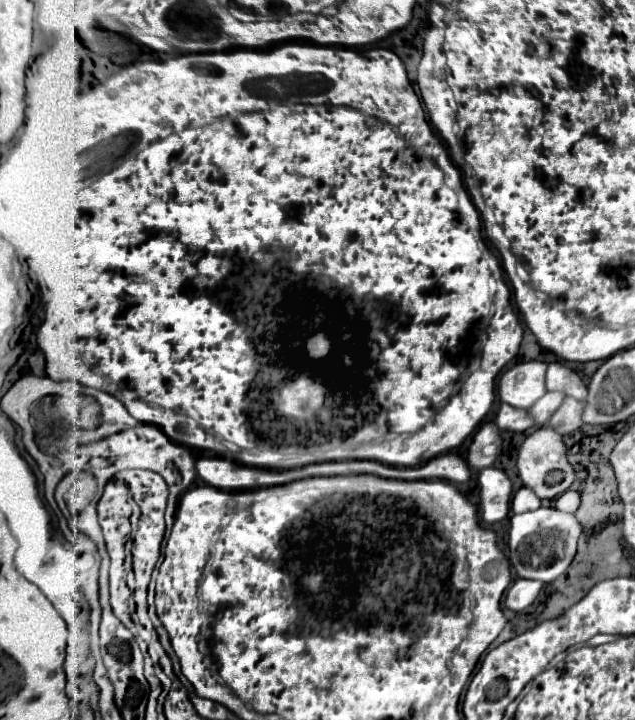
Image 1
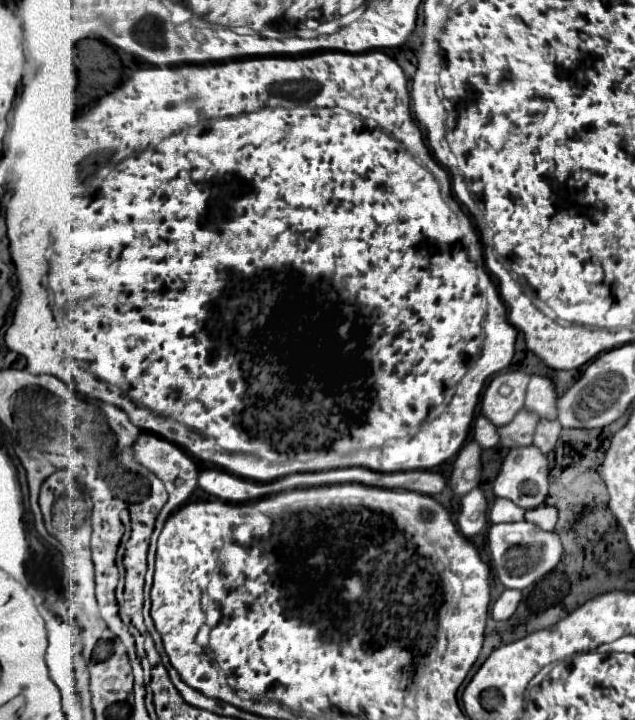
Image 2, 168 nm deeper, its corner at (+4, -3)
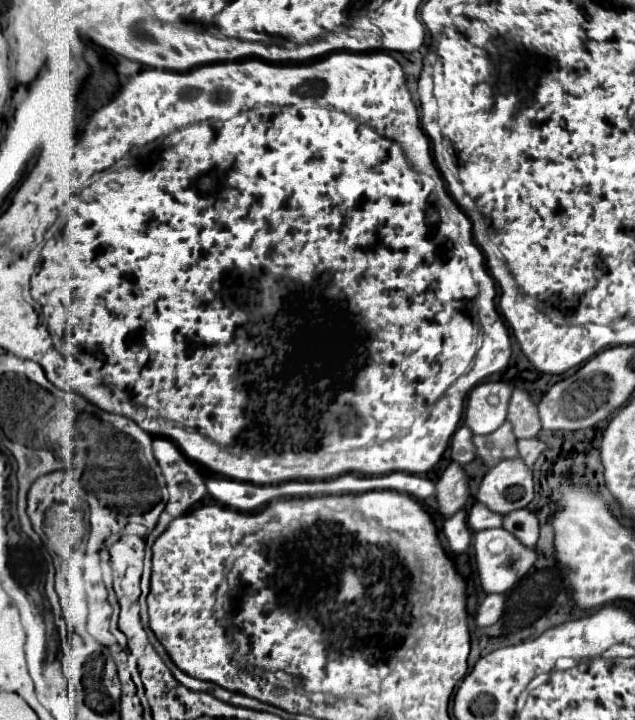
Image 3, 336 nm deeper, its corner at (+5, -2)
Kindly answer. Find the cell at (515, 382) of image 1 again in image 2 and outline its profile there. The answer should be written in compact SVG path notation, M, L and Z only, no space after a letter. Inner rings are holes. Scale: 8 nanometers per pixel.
M525 372L495 376L481 398L481 414L495 422L495 426L505 426L525 406L527 384L529 376Z

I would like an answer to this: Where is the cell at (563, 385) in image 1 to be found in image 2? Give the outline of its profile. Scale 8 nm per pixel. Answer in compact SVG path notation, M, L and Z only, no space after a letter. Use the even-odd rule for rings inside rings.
M531 376L529 388L527 388L527 400L525 406L533 412L537 412L541 418L557 418L557 400L559 394L555 390L555 384L547 376Z

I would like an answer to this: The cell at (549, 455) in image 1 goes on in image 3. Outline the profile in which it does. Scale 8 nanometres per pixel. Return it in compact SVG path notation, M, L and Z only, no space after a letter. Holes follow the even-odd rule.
M522 459L502 461L488 469L476 493L476 501L498 515L508 515L510 511L526 507L532 497L532 471L522 463Z

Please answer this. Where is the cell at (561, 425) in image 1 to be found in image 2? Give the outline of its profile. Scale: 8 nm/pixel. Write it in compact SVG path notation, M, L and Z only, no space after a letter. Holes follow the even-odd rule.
M541 420L539 426L537 426L537 434L535 434L535 446L541 448L541 452L551 452L559 434L561 434L561 426L559 426L559 420Z

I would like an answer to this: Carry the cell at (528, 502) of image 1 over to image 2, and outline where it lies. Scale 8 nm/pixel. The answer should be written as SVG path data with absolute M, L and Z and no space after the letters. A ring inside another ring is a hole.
M497 498L495 504L489 508L489 520L491 520L493 524L525 520L525 508L517 506L515 502L511 502L511 500L507 500L507 498Z

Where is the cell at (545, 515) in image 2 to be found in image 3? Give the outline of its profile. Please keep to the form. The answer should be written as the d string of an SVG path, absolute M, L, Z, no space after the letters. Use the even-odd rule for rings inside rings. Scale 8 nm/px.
M520 509L516 513L508 513L504 517L502 527L510 531L522 545L534 547L538 541L538 519L528 509Z

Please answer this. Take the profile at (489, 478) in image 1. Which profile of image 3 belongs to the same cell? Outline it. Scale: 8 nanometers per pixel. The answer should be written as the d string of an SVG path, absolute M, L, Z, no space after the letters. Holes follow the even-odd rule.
M462 509L462 511L454 513L452 517L448 517L442 525L442 533L444 533L444 539L454 555L462 555L464 551L468 551L472 531L466 525L466 511Z

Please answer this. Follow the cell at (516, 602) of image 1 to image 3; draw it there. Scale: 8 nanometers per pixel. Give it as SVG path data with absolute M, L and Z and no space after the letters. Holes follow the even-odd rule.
M486 595L474 617L476 627L494 625L502 617L502 613L504 613L504 595Z

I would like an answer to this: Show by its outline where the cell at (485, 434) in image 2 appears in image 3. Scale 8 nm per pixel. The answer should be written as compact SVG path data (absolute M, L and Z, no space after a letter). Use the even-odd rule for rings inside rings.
M462 425L450 439L450 459L458 465L466 465L474 457L476 455L472 453L472 433L468 433L468 429Z

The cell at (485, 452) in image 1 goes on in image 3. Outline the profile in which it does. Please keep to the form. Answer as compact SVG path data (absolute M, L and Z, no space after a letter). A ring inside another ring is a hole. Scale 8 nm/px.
M448 465L436 481L436 503L442 517L452 517L470 499L468 477L460 465Z

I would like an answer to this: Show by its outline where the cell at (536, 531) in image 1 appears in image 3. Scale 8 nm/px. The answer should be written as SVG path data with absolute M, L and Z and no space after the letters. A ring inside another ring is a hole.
M488 529L474 533L474 559L476 559L476 571L478 571L478 581L484 593L506 593L512 589L534 565L536 561L536 551L534 549L524 549L512 533L506 529Z

